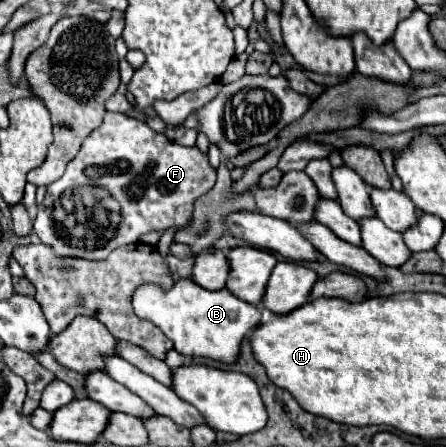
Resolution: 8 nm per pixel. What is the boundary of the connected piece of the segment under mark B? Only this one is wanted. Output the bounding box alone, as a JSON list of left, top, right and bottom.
[132,279,260,365]

